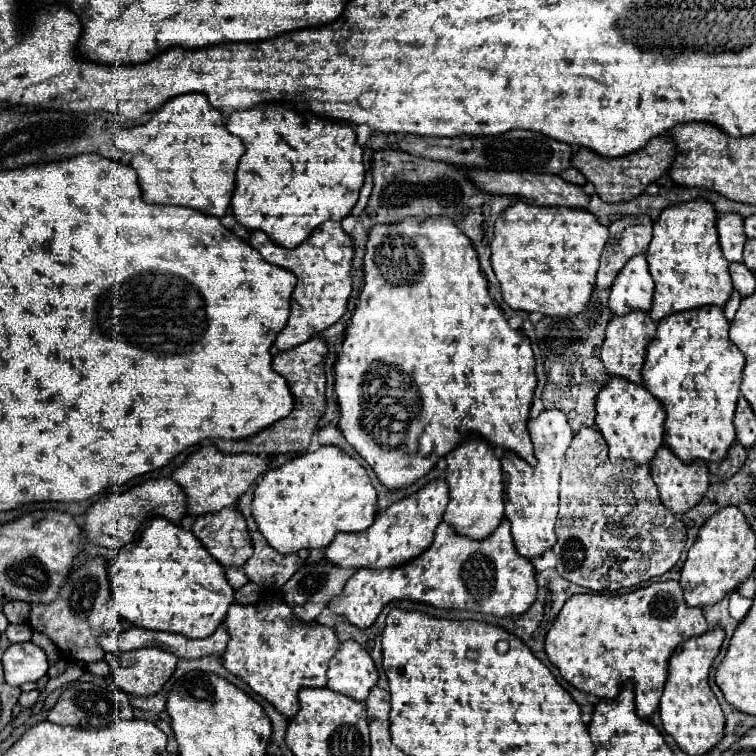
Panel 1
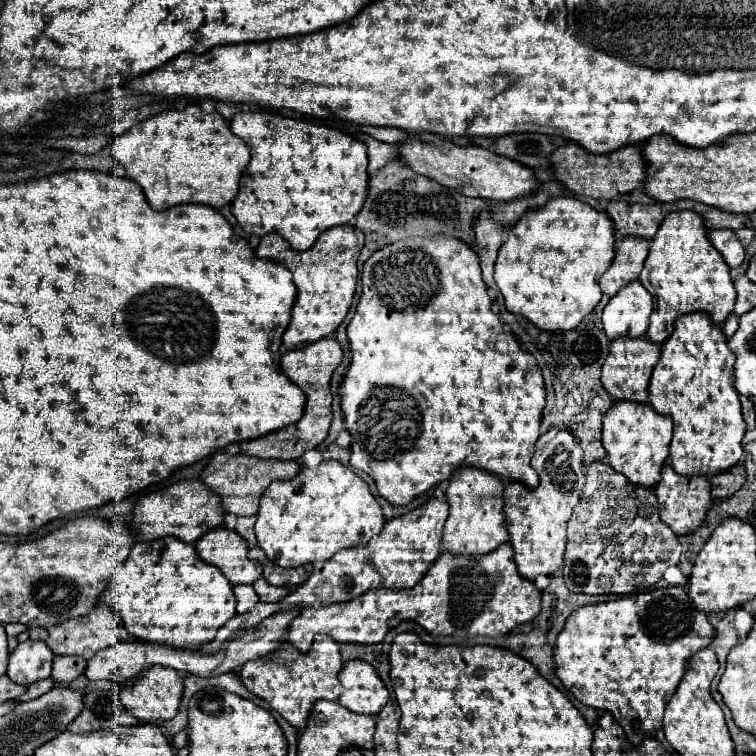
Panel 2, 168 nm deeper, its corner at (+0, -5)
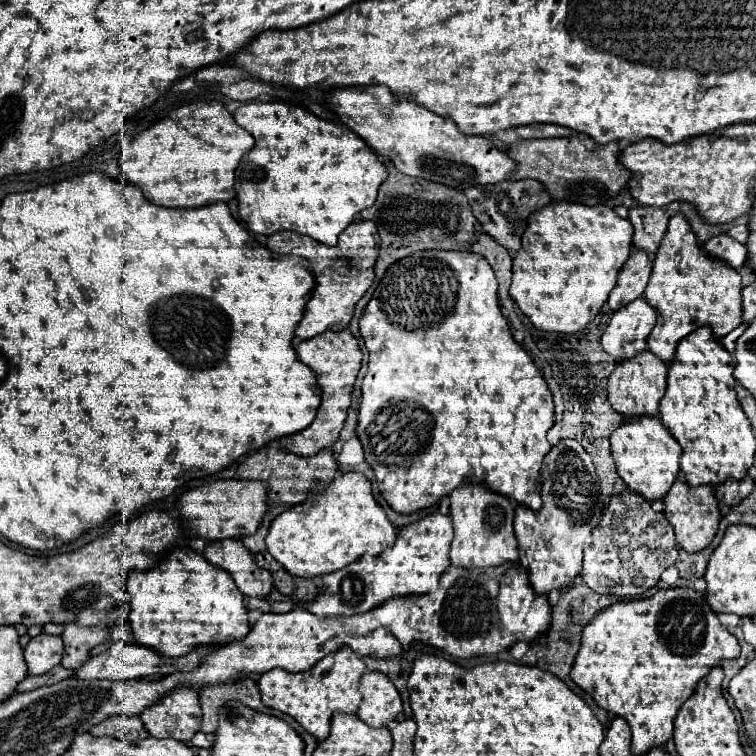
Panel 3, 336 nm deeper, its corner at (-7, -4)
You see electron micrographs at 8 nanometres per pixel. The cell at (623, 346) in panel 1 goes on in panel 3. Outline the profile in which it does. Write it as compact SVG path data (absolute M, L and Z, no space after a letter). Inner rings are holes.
M641 352L639 356L631 360L623 360L615 366L607 394L609 404L625 418L639 418L639 416L659 416L659 400L663 398L667 388L667 364L659 362L659 358L653 352Z

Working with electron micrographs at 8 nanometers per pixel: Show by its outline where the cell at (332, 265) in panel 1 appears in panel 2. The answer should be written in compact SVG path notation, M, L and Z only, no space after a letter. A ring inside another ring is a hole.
M338 225L324 231L316 243L306 251L294 251L280 235L264 235L256 249L260 259L270 259L294 275L294 283L298 289L296 303L292 307L292 321L282 337L282 343L288 351L300 349L304 345L314 343L316 339L332 335L338 325L344 321L356 291L358 281L358 255L364 245L364 235L350 225Z

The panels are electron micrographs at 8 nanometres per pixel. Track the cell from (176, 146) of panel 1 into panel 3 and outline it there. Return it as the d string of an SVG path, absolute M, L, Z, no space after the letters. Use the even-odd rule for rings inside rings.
M203 100L171 110L169 116L143 130L128 145L129 148L123 148L120 154L120 168L126 180L139 186L149 202L167 208L197 208L235 198L235 168L239 166L239 160L253 148L253 136L235 122L221 102Z

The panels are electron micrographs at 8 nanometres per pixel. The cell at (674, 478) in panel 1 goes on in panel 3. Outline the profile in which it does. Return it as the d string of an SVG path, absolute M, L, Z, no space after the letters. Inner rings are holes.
M677 480L673 484L673 488L669 490L669 494L663 498L663 502L665 502L663 514L675 530L679 548L683 548L685 552L701 552L703 548L707 548L713 542L719 520L721 520L721 512L719 512L719 504L717 504L717 498L715 498L711 486L691 488L685 482Z

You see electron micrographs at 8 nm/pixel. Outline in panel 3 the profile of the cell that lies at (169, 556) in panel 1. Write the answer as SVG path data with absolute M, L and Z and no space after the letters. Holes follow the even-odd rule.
M173 550L155 568L131 572L127 590L131 596L128 622L137 644L153 648L161 656L185 656L197 646L243 640L249 632L245 596L227 572L207 564L193 550Z

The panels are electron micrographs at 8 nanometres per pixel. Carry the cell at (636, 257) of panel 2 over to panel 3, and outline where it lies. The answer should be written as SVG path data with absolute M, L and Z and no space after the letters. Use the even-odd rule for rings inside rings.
M633 252L623 270L619 272L619 284L613 288L609 296L609 308L619 310L621 306L643 296L643 290L649 282L651 260L645 252Z

